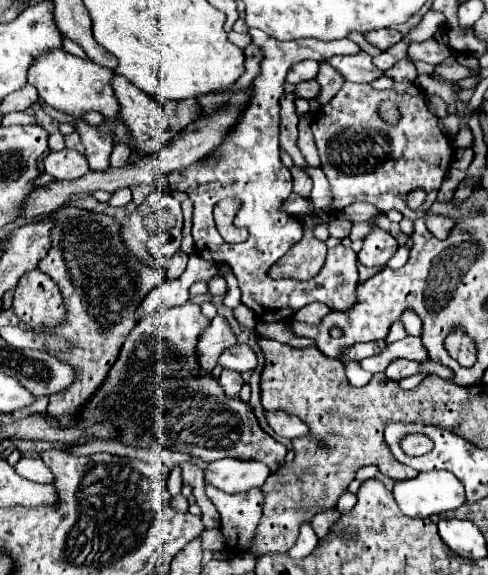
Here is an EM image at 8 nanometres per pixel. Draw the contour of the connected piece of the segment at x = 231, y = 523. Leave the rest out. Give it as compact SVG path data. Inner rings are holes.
M205 484L207 498L221 514L221 532L227 540L227 550L245 552L251 546L255 528L259 524L263 494L259 488L241 494L227 494L211 484Z

